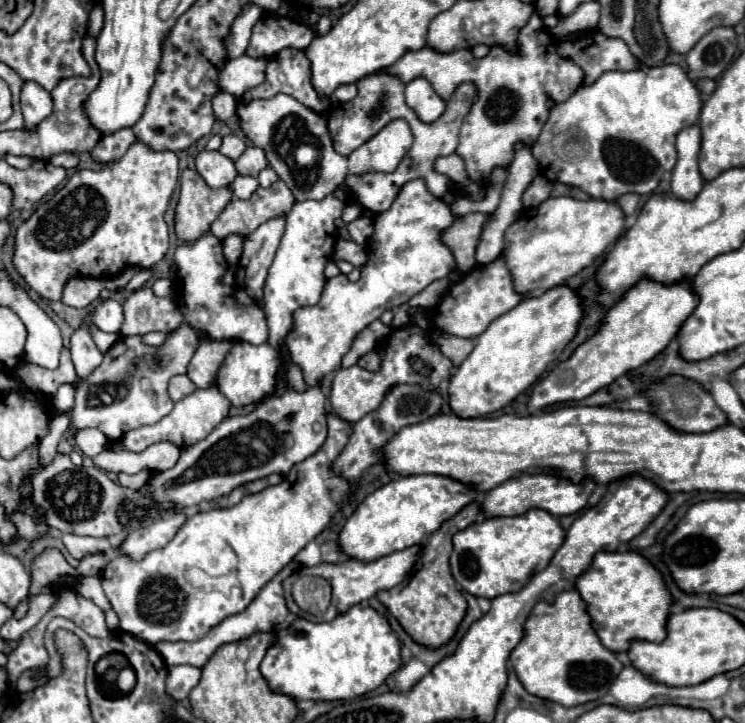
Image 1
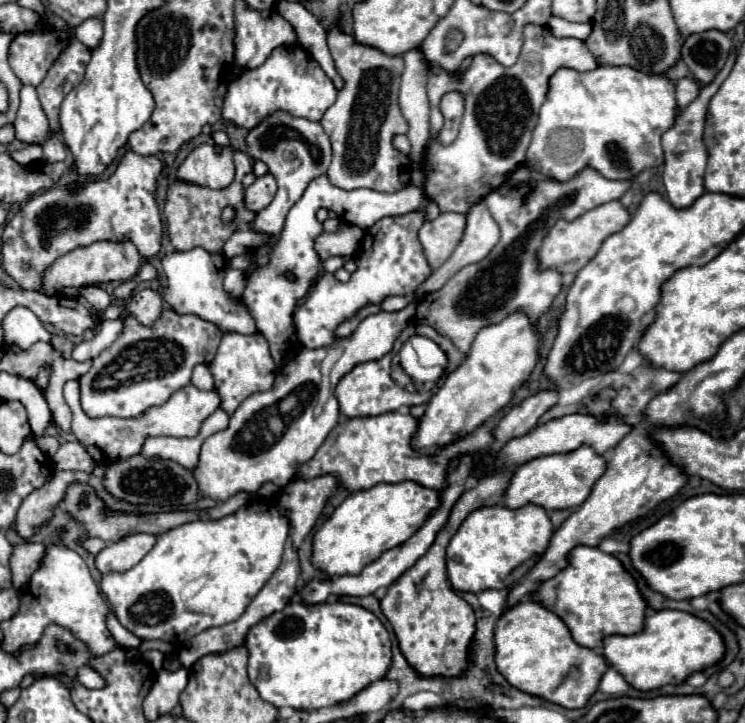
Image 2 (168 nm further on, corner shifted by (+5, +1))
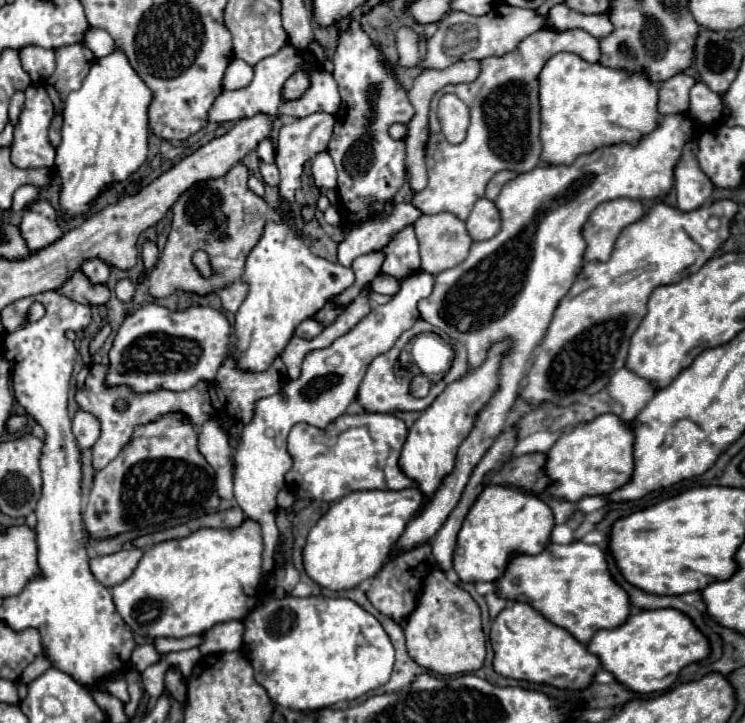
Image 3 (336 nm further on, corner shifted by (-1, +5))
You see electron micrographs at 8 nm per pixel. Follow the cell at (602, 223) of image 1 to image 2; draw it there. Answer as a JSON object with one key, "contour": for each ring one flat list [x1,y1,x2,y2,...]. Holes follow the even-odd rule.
{"contour":[[610,201,604,205,598,205,590,211,586,211,584,215,580,215,574,221,564,221,560,219,546,235,546,239,542,241,542,247,538,251,538,263,540,267,548,269,556,269,562,275,566,273,576,273,580,271,600,249,600,245,604,243,606,237,610,237,612,233,620,231,626,223,630,221,630,213,626,207,622,207,620,201]]}

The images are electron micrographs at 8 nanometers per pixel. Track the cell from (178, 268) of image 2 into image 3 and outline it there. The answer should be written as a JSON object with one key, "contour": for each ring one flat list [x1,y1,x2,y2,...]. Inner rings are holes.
{"contour":[[196,251,194,253,194,257,192,257,192,263,194,263,194,267,198,269,198,273,202,275,202,277,212,277,214,275,214,269,212,269,212,265,210,265,210,259,208,259,208,255,204,253,204,251]]}

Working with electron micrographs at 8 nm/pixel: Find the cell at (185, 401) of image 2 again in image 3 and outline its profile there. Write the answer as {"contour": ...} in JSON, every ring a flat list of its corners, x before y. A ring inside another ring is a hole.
{"contour":[[90,363,90,365,82,367,82,371,76,375,76,395,74,395,76,405,80,411,92,413,100,423,100,437,92,447,94,469,104,469,112,459,116,459,116,455,120,451,124,451,124,447,132,441,134,429,138,425,152,423,168,413,180,413,186,417,186,423,200,427,204,421,208,421,210,417,214,417,222,411,222,403,216,395,216,389,208,381,200,381,192,389,180,391,180,393,154,391,148,395,136,395,136,393,128,391,126,387,104,387,104,371,106,371,106,365]]}

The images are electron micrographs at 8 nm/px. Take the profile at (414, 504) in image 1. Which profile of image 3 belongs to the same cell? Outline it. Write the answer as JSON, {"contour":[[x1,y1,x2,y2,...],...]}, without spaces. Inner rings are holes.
{"contour":[[416,487,390,491,354,491,336,501,328,513,310,529,304,547,304,569,322,587,332,591,352,589,374,577,388,559,390,547,400,539,408,521,424,503,424,493]]}

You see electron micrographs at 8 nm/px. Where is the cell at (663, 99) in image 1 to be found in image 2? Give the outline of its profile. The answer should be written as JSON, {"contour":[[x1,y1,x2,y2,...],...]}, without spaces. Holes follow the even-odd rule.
{"contour":[[560,67,550,77,548,95,528,147,526,167,556,181,568,181,584,167,594,167,608,179,632,179,646,167,664,163,660,137,674,125,676,111,674,85,664,75,642,75,642,71,634,71,632,67,596,67,586,73]]}

